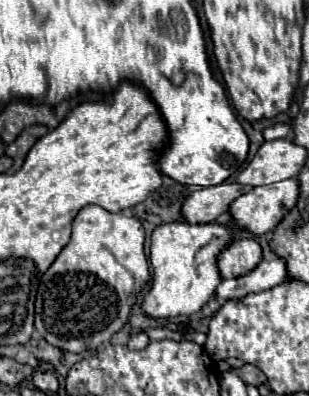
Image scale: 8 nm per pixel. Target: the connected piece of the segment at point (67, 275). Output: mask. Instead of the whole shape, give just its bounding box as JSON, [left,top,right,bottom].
[34,204,150,352]

